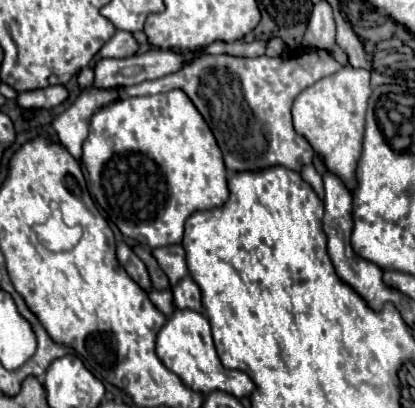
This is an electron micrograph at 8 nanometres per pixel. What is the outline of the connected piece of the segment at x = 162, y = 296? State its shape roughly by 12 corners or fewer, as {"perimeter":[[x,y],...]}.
{"perimeter":[[152,291],[152,303],[164,313],[172,315],[172,291]]}

